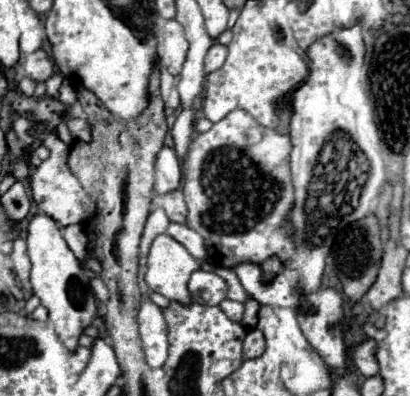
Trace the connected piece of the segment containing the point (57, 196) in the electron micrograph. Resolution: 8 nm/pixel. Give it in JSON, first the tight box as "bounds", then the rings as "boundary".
{"bounds":[30,130,96,226],"boundary":[[[50,130],[44,134],[42,146],[46,146],[50,150],[50,158],[46,162],[42,162],[34,174],[30,176],[30,188],[32,188],[32,198],[38,204],[38,210],[56,218],[56,222],[60,226],[68,226],[68,224],[82,224],[88,218],[92,218],[96,204],[90,198],[90,194],[80,186],[80,182],[76,180],[76,176],[72,176],[72,172],[68,170],[66,158],[70,152],[70,146],[66,142],[62,142],[56,134],[56,130]]]}

